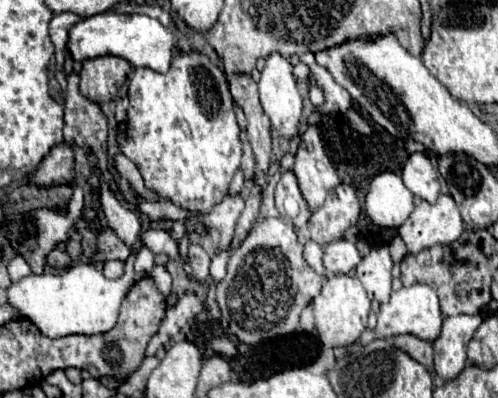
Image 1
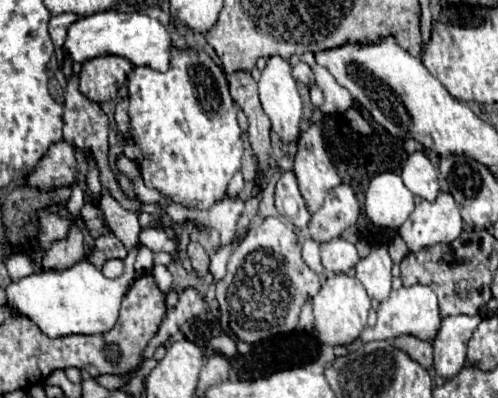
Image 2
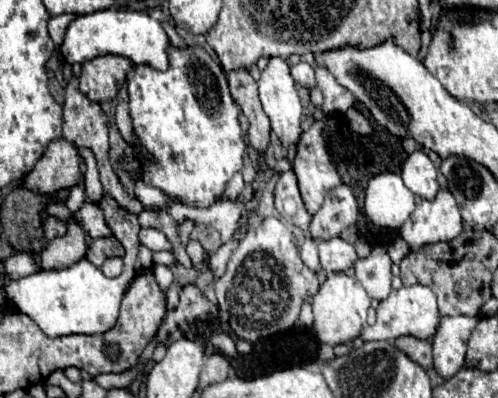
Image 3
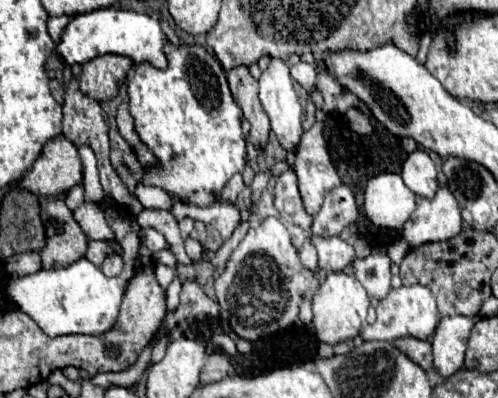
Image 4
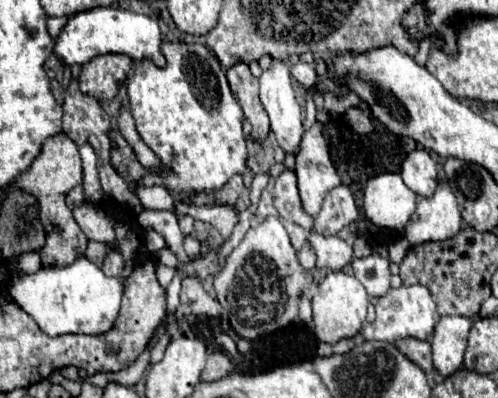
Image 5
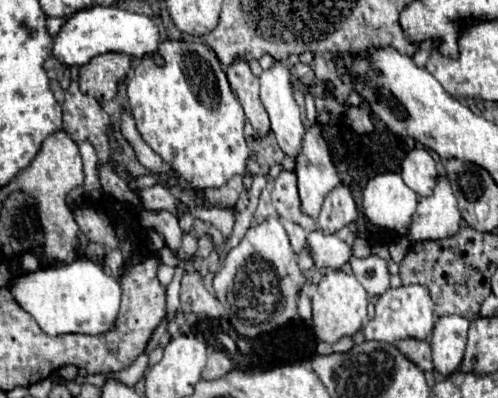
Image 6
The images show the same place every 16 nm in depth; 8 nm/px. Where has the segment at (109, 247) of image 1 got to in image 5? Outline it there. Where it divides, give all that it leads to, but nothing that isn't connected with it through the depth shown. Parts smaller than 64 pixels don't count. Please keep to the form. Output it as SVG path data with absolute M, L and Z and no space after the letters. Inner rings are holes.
M90 242L88 250L86 250L86 258L92 260L96 266L102 266L102 260L106 258L106 254L110 252L110 248L104 242Z

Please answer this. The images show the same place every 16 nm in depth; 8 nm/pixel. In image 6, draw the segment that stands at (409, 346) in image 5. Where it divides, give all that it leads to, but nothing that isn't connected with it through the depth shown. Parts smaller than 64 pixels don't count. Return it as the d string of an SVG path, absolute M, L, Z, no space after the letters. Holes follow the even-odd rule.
M404 338L396 342L396 348L400 348L400 352L404 352L404 356L408 356L408 360L412 360L420 370L424 372L432 370L430 342L416 340L416 338Z

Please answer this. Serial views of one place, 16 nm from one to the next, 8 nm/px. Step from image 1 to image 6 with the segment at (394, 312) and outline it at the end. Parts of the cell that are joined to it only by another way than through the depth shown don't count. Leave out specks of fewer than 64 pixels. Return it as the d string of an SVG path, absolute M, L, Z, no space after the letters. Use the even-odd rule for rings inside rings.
M414 284L414 286L400 286L400 288L390 288L384 296L378 298L376 302L376 316L372 322L364 326L364 338L366 340L382 340L394 344L396 340L402 338L418 338L418 340L428 340L438 316L434 312L434 300L428 292L428 288Z

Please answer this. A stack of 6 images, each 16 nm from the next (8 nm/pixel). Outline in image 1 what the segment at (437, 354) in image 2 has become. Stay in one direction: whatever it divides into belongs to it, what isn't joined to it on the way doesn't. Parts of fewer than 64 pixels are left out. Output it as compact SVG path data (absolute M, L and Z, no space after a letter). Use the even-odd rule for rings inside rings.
M458 314L448 316L442 326L442 334L436 340L434 362L436 374L444 380L454 380L466 366L466 350L476 328L482 324L482 316Z

